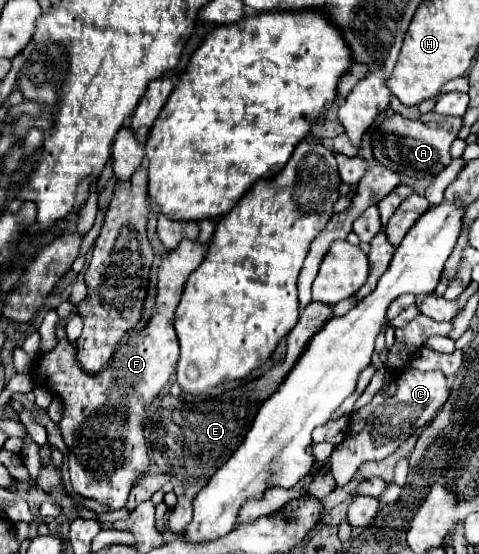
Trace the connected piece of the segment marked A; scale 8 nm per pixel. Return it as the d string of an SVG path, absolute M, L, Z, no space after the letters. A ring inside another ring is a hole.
M436 112L422 114L420 120L406 120L400 114L384 120L378 130L372 134L372 150L380 164L408 178L434 178L450 162L450 146L458 138L462 128L462 118L438 116Z

